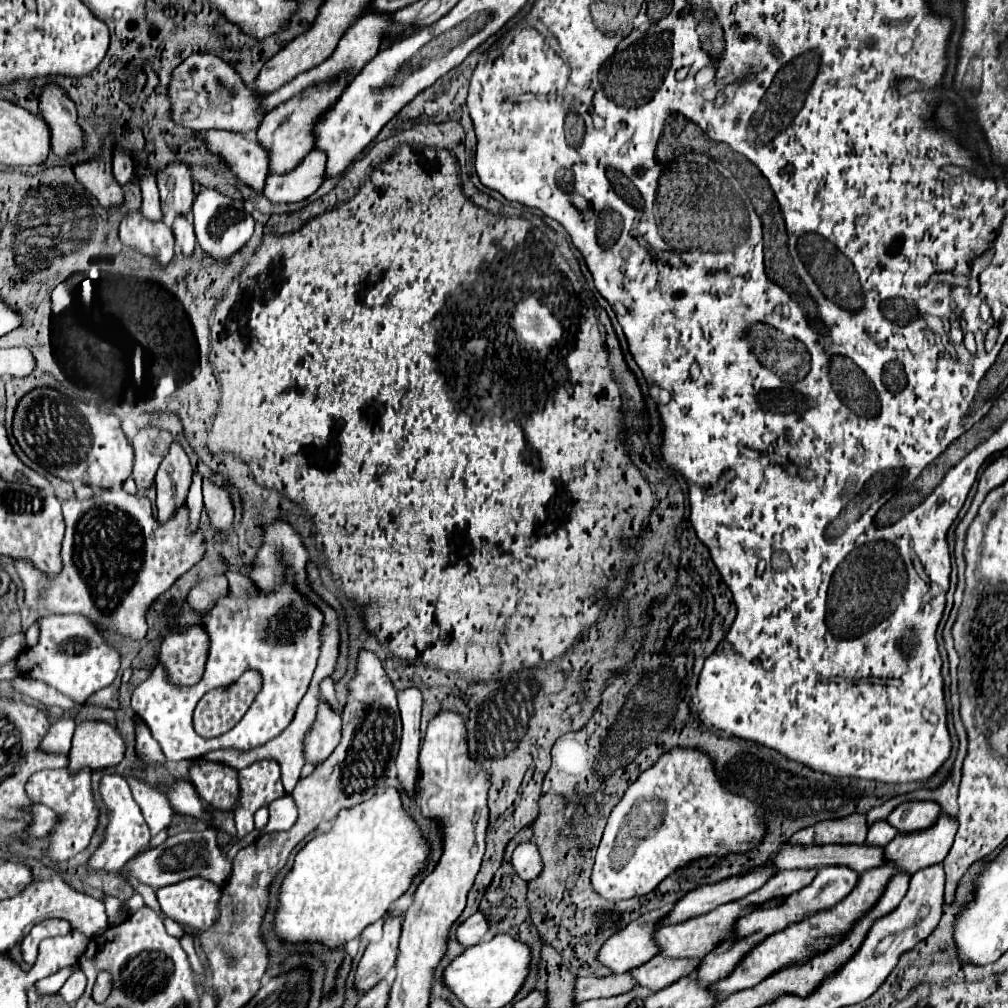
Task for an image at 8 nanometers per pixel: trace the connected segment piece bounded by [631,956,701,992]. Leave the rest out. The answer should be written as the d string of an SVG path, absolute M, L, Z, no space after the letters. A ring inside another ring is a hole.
M655 956L647 964L633 968L631 974L639 982L641 988L649 988L655 992L655 990L661 990L661 988L673 984L675 980L679 980L683 976L689 976L691 972L695 972L695 964L699 964L699 960L701 958L675 960L675 958L667 958L667 956Z

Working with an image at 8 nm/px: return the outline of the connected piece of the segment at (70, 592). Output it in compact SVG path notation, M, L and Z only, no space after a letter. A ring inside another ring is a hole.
M123 488L101 490L87 500L65 500L63 516L67 524L63 540L63 570L57 578L45 578L39 570L27 561L13 560L23 582L25 602L43 614L83 614L99 626L117 630L123 636L143 638L147 632L145 612L157 600L159 594L169 590L187 570L191 570L205 554L205 534L201 526L195 532L189 530L189 508L179 506L175 514L161 524L153 518L151 502L145 494L127 494Z

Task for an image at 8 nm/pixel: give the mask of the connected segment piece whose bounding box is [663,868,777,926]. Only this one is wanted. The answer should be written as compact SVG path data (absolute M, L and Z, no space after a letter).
M755 868L755 872L751 872L751 874L731 876L731 878L721 880L721 882L707 884L707 886L701 886L697 890L691 890L675 902L675 908L663 920L663 926L685 922L693 916L711 912L713 908L717 908L721 904L745 898L747 892L761 888L775 872L777 872L775 868Z

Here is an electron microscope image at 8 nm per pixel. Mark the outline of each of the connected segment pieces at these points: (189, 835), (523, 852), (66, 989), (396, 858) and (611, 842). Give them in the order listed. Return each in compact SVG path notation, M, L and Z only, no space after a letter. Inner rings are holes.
M207 828L203 832L181 832L181 834L169 836L161 846L135 856L127 864L127 870L131 876L139 878L143 884L151 886L153 890L161 888L161 886L177 884L187 878L203 878L203 880L209 880L217 886L223 886L225 880L231 878L233 864L225 852L217 850L215 836L217 834L213 828Z
M525 842L515 848L513 868L525 882L531 882L535 880L535 876L539 876L539 872L543 870L543 860L533 842Z
M75 970L71 974L71 978L63 984L63 988L59 990L59 994L65 998L65 1002L73 1004L73 1002L79 1000L79 996L83 994L83 990L85 990L85 976L83 976L81 970Z
M387 788L383 794L365 800L353 808L341 810L333 820L333 828L325 834L309 840L297 854L293 870L285 878L279 896L279 912L275 916L275 928L285 942L313 940L323 942L329 948L345 946L347 940L359 938L361 932L381 920L389 906L407 892L413 878L427 870L431 860L431 848L417 822L407 814L401 804L397 788Z
M671 748L647 772L639 774L635 784L629 784L623 800L613 808L605 826L605 836L599 844L593 866L593 888L603 898L619 902L653 892L665 878L685 868L693 860L727 854L747 854L757 850L767 832L767 820L755 802L725 790L715 774L715 760L699 748Z

